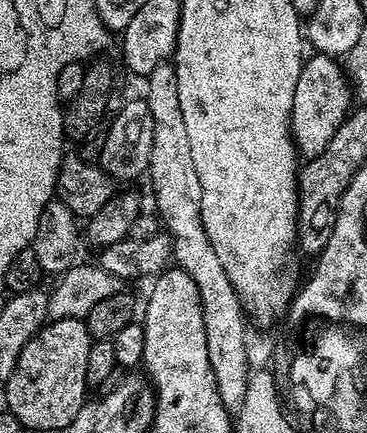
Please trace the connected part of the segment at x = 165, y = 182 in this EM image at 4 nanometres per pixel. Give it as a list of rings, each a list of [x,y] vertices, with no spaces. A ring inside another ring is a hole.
[[[173,64],[158,65],[149,73],[145,81],[144,100],[151,115],[152,125],[148,176],[150,175],[150,185],[154,188],[155,207],[153,206],[153,208],[160,218],[165,232],[173,241],[172,257],[177,268],[192,275],[192,283],[196,283],[196,291],[200,291],[200,307],[204,311],[204,335],[208,335],[208,359],[212,363],[212,371],[216,375],[216,387],[220,391],[220,399],[224,403],[224,407],[236,411],[240,407],[240,403],[244,403],[244,391],[246,390],[248,364],[245,355],[245,333],[248,330],[248,318],[242,312],[242,304],[234,294],[234,288],[228,283],[228,275],[224,271],[220,259],[216,259],[216,250],[212,248],[212,243],[208,239],[208,231],[204,231],[202,226],[200,179],[196,171],[196,163],[192,163],[192,147],[188,139],[188,130],[184,128],[184,114],[180,111],[180,87],[176,87],[176,71]]]

